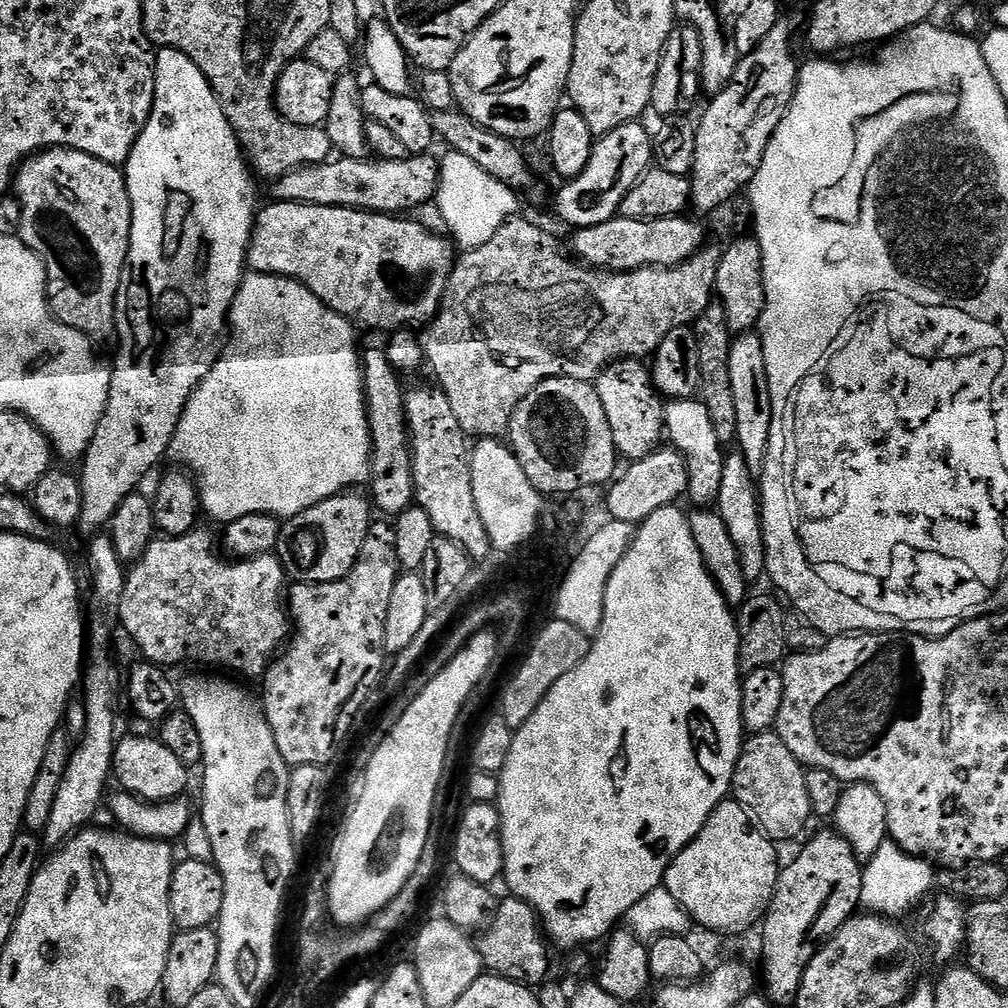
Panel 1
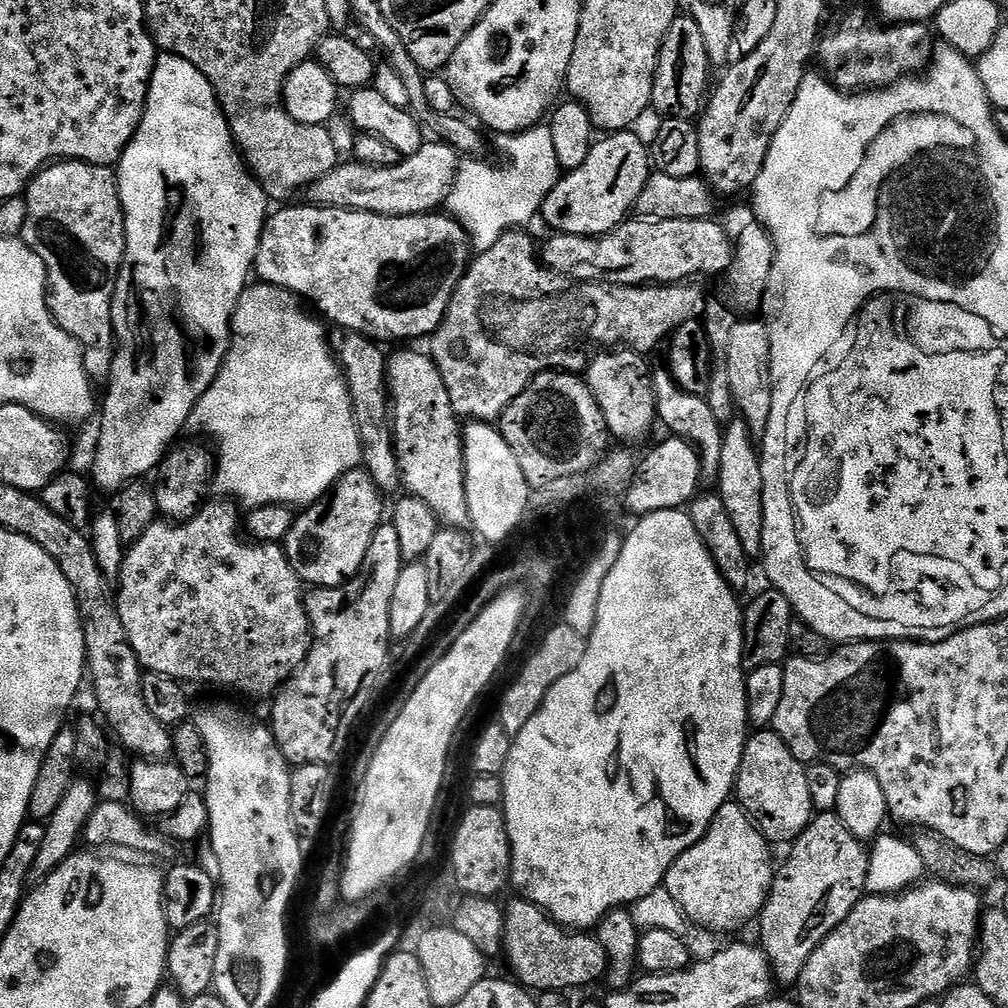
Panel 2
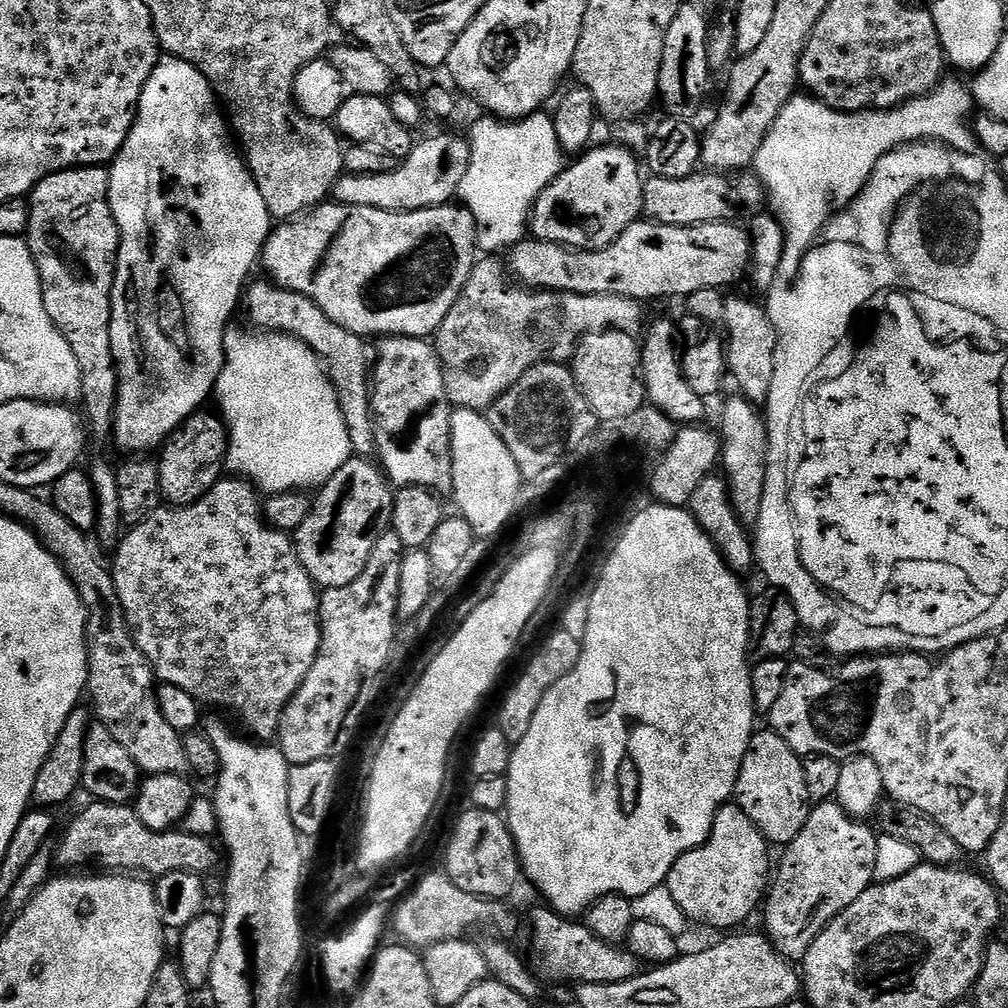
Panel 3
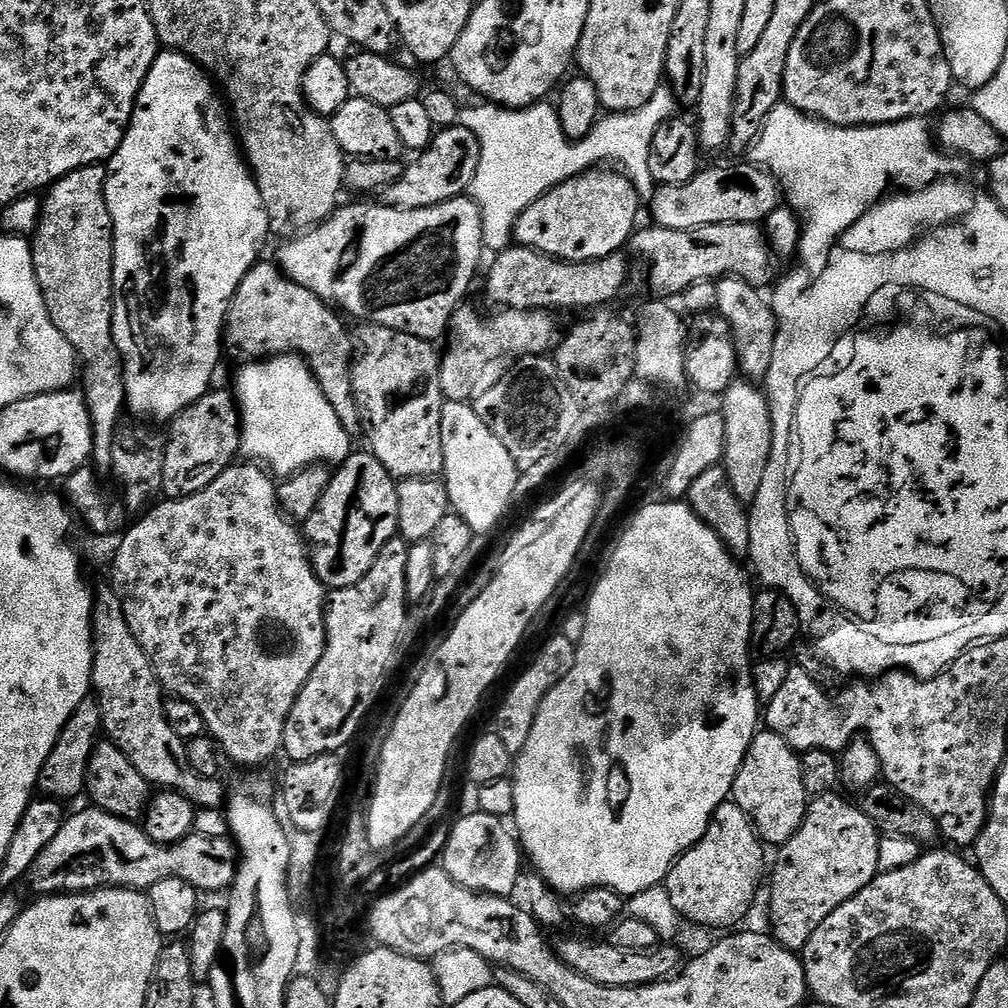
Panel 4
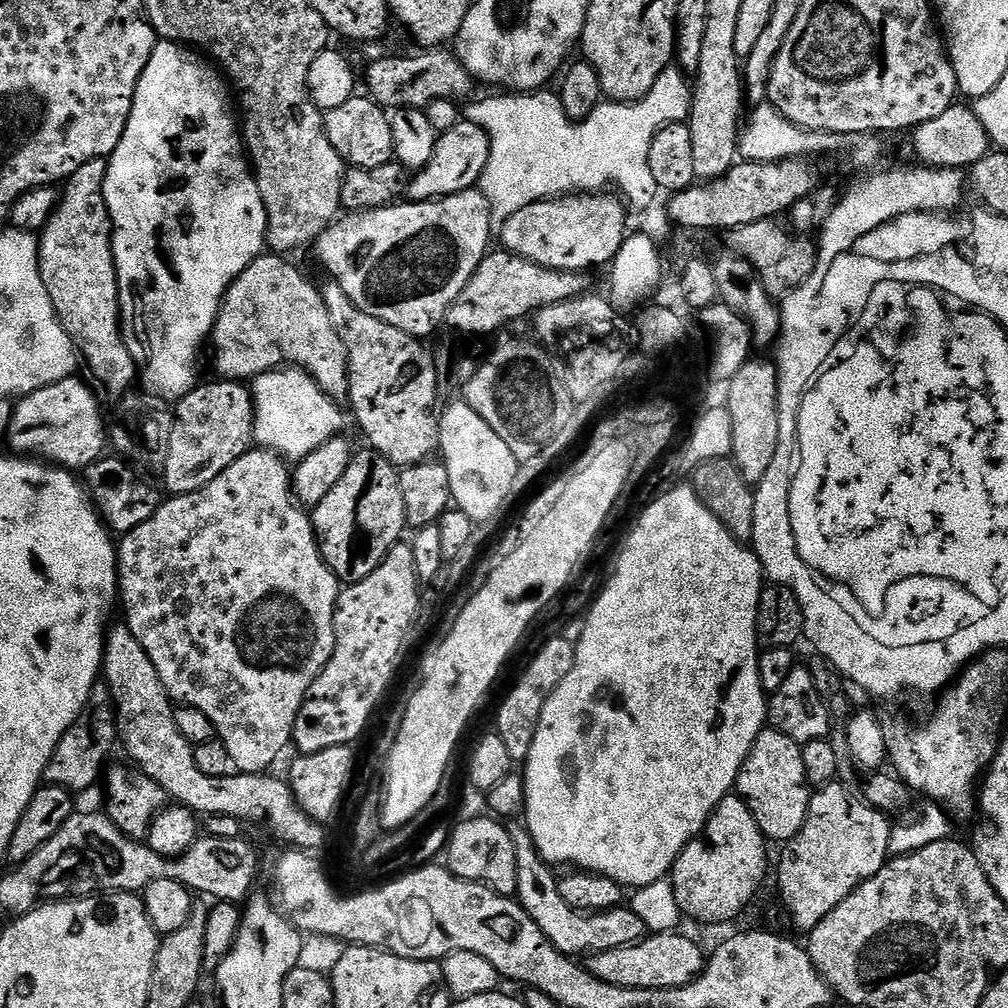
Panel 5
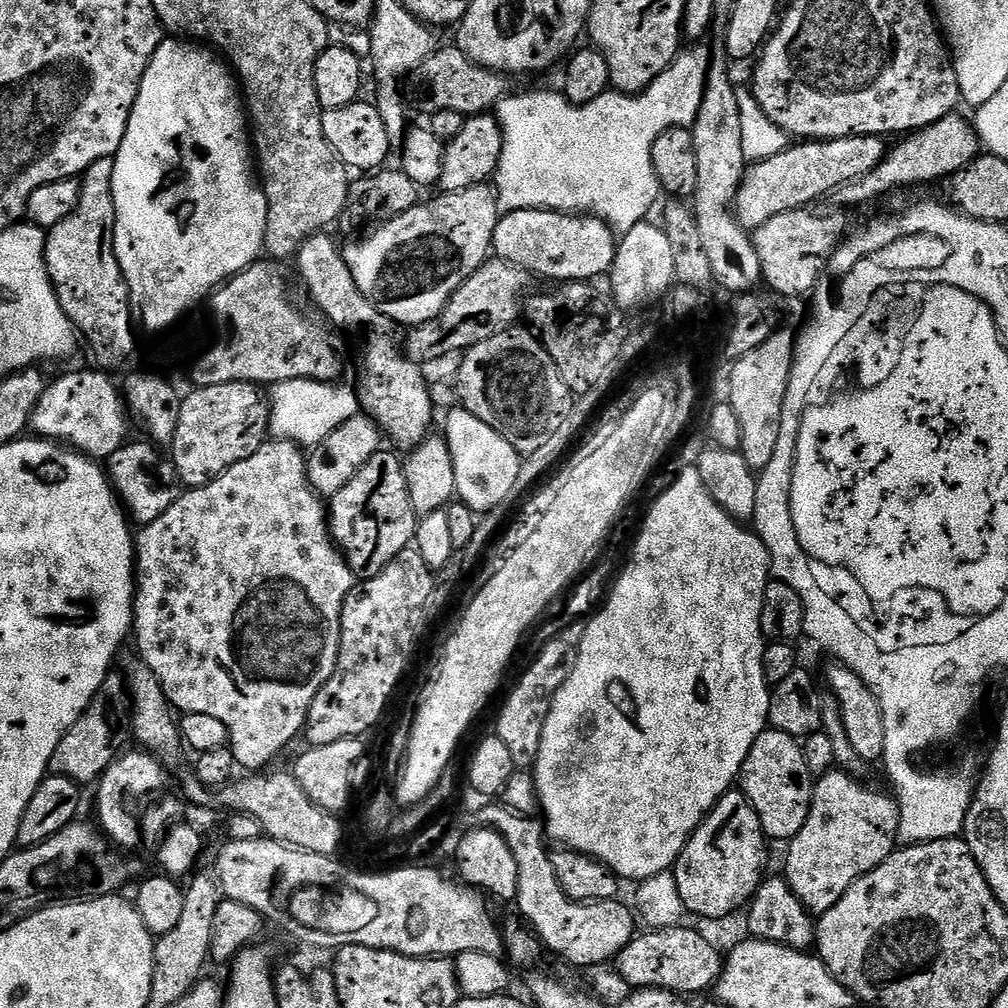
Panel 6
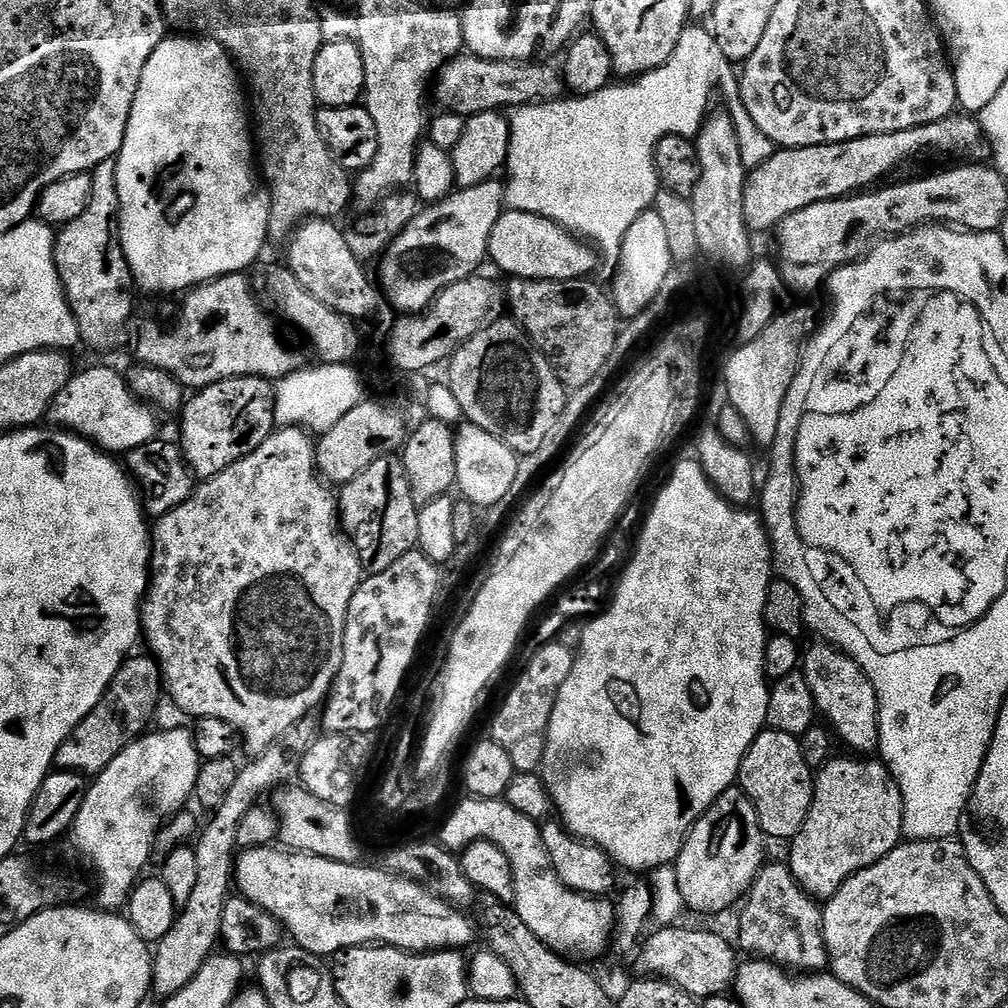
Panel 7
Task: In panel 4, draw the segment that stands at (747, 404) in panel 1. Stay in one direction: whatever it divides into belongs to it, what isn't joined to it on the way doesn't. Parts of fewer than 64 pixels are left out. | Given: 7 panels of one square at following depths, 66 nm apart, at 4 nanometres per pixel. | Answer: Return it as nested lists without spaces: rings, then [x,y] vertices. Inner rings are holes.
[[[721,276],[715,281],[717,286],[718,302],[715,311],[727,321],[736,335],[736,351],[740,353],[740,372],[749,381],[760,382],[767,377],[776,341],[778,339],[778,321],[771,303],[759,292],[756,284],[738,276]]]

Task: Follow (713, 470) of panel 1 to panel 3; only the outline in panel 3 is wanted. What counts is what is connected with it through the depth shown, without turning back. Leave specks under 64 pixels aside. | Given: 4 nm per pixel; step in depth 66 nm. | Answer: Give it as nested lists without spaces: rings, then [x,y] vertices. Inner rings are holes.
[[[656,320],[647,325],[648,333],[642,336],[640,349],[642,370],[644,371],[644,390],[649,405],[665,413],[680,426],[696,426],[704,416],[705,397],[690,390],[690,382],[684,377],[682,352],[678,347],[678,328],[668,320]]]

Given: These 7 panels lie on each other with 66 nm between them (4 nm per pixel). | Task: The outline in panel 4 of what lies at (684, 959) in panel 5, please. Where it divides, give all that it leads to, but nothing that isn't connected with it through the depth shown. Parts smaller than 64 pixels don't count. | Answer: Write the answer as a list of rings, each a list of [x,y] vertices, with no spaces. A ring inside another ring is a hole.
[[[564,936],[560,941],[555,941],[554,947],[557,956],[575,972],[582,974],[582,978],[590,978],[590,982],[598,982],[598,986],[607,988],[653,984],[676,975],[682,967],[682,952],[675,943],[664,942],[655,948],[646,949],[645,952],[620,944],[587,940],[584,936]]]

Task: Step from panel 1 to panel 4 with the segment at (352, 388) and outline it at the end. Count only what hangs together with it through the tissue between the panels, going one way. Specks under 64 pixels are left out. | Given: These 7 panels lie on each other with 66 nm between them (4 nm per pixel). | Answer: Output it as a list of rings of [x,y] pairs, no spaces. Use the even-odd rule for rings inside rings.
[[[272,354],[245,364],[248,365],[236,376],[234,395],[240,405],[240,450],[249,461],[267,466],[277,477],[287,478],[310,464],[328,460],[343,462],[350,455],[354,448],[353,441],[342,426],[334,406],[330,406],[312,369],[301,357],[295,354]]]

